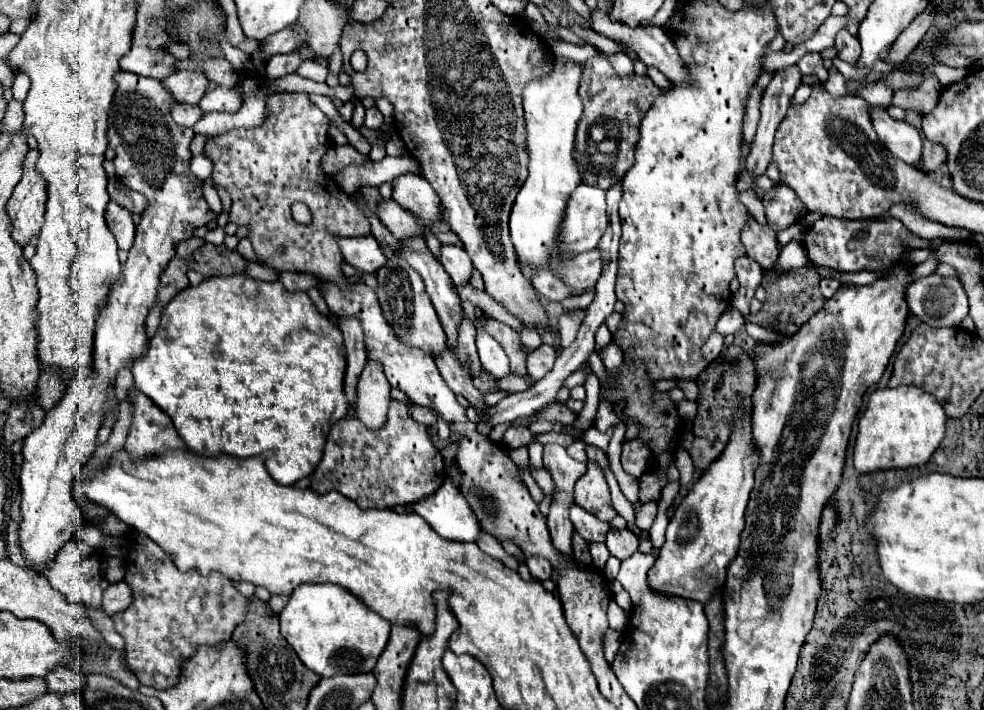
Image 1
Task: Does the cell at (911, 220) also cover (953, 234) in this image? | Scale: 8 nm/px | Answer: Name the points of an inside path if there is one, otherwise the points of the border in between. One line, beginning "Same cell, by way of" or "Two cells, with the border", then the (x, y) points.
Same cell, by way of (932, 231)

